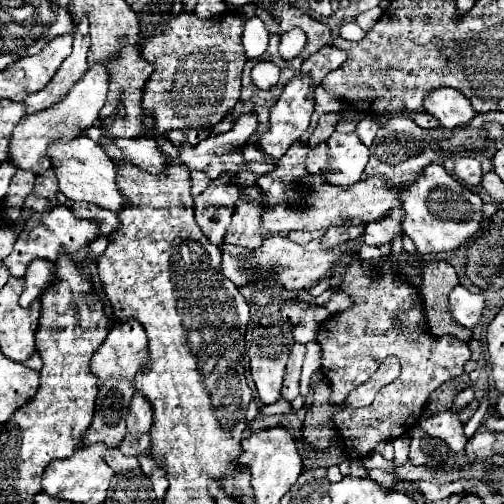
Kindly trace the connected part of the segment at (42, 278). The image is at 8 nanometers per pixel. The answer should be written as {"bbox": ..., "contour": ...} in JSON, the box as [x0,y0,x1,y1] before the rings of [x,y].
{"bbox":[19,260,55,308],"contour":[[[33,260],[27,268],[25,274],[25,286],[21,292],[21,300],[19,304],[23,308],[27,308],[33,300],[37,300],[41,296],[41,292],[45,292],[51,284],[55,282],[55,264],[49,260]]]}

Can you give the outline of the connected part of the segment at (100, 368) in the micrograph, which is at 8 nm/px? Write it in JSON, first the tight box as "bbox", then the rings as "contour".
{"bbox":[91,320,147,382],"contour":[[[137,320],[117,322],[105,342],[97,348],[91,370],[99,378],[127,378],[133,382],[135,372],[147,364],[147,336]]]}

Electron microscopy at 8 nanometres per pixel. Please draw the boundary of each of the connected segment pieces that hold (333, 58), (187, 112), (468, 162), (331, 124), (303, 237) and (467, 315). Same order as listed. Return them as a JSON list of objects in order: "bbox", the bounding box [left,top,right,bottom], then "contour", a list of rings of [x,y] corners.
[{"bbox":[301,44,347,86],"contour":[[[325,44],[315,56],[309,56],[309,58],[303,62],[301,72],[303,72],[303,74],[309,72],[309,74],[313,76],[313,86],[317,86],[331,70],[337,70],[345,60],[347,60],[345,50],[335,48],[333,44]]]},{"bbox":[141,10,247,136],"contour":[[[227,10],[219,18],[199,20],[195,14],[179,14],[177,18],[161,22],[163,32],[147,38],[141,54],[147,62],[153,64],[153,72],[143,88],[143,110],[155,120],[154,136],[163,136],[169,130],[177,128],[211,128],[221,122],[229,110],[239,102],[241,90],[241,70],[247,60],[241,46],[243,22],[235,16],[233,10]]]},{"bbox":[455,156,481,186],"contour":[[[463,156],[455,160],[455,174],[467,186],[477,186],[481,182],[481,162],[473,156]]]},{"bbox":[309,112,339,148],"contour":[[[331,112],[331,114],[323,114],[323,116],[319,118],[317,128],[313,130],[313,134],[311,134],[311,138],[309,138],[309,146],[313,148],[313,146],[317,146],[319,142],[325,142],[325,140],[333,134],[337,122],[339,122],[339,116],[337,116],[335,112]]]},{"bbox":[289,230,325,244],"contour":[[[295,230],[295,232],[289,234],[289,238],[295,240],[297,244],[307,244],[307,242],[311,242],[315,238],[321,238],[323,234],[325,234],[325,230],[313,230],[313,232],[309,232],[309,230]]]},{"bbox":[449,284,485,328],"contour":[[[459,284],[449,294],[449,310],[461,326],[475,328],[485,310],[485,296],[471,292],[467,286]]]}]

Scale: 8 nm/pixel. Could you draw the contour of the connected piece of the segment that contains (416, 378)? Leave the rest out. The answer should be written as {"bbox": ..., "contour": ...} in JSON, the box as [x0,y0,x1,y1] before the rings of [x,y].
{"bbox":[317,260,471,458],"contour":[[[355,260],[347,266],[341,290],[351,296],[355,308],[329,316],[319,326],[317,334],[317,342],[323,352],[323,374],[333,390],[331,402],[341,404],[347,392],[367,382],[387,356],[395,354],[401,362],[399,378],[383,386],[371,406],[357,410],[345,408],[333,416],[333,422],[345,440],[345,448],[347,452],[351,452],[349,456],[363,458],[373,450],[377,442],[395,440],[403,436],[411,426],[419,424],[429,394],[443,382],[463,372],[465,362],[471,358],[471,350],[467,342],[455,336],[441,336],[435,340],[427,332],[421,294],[409,282],[395,278],[391,272],[379,280],[371,280],[363,272],[361,262]]]}

